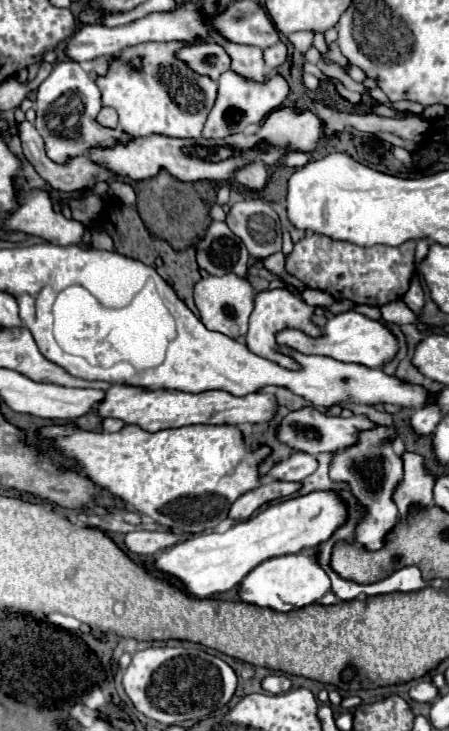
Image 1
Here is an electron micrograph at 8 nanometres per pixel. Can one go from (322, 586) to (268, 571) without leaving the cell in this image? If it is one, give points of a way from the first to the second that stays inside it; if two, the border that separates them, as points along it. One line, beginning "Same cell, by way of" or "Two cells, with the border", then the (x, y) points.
Same cell, by way of (295, 579)

